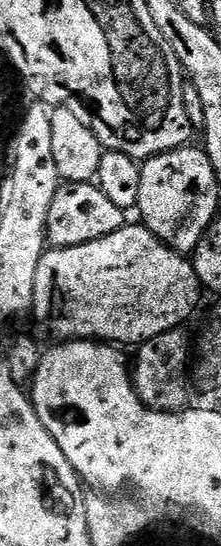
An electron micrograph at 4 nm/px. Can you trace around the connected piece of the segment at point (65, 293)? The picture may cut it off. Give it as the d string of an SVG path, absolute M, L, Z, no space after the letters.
M127 225L116 229L116 233L108 233L108 237L100 237L88 241L84 245L76 245L75 247L56 247L48 249L40 257L40 265L36 265L36 287L34 289L34 309L33 314L38 315L38 319L42 323L46 323L46 327L57 338L62 341L73 341L76 339L93 339L111 345L123 345L122 343L134 343L133 345L141 345L148 342L152 337L160 337L160 333L168 333L172 329L182 327L185 319L193 313L198 307L198 298L204 295L204 288L196 277L196 269L193 262L187 256L181 255L178 251L173 251L165 241L157 239L144 225Z

